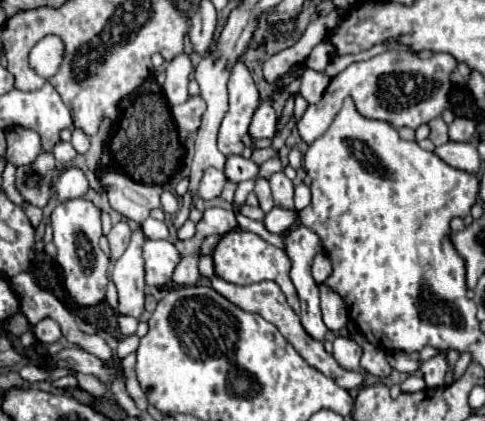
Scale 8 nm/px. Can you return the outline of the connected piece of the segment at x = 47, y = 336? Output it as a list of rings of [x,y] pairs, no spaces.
[[[44,319],[44,321],[40,321],[38,325],[34,325],[34,335],[36,335],[36,339],[38,339],[40,343],[44,343],[44,345],[56,343],[56,341],[62,337],[60,327],[58,327],[58,323],[56,323],[54,319]]]

